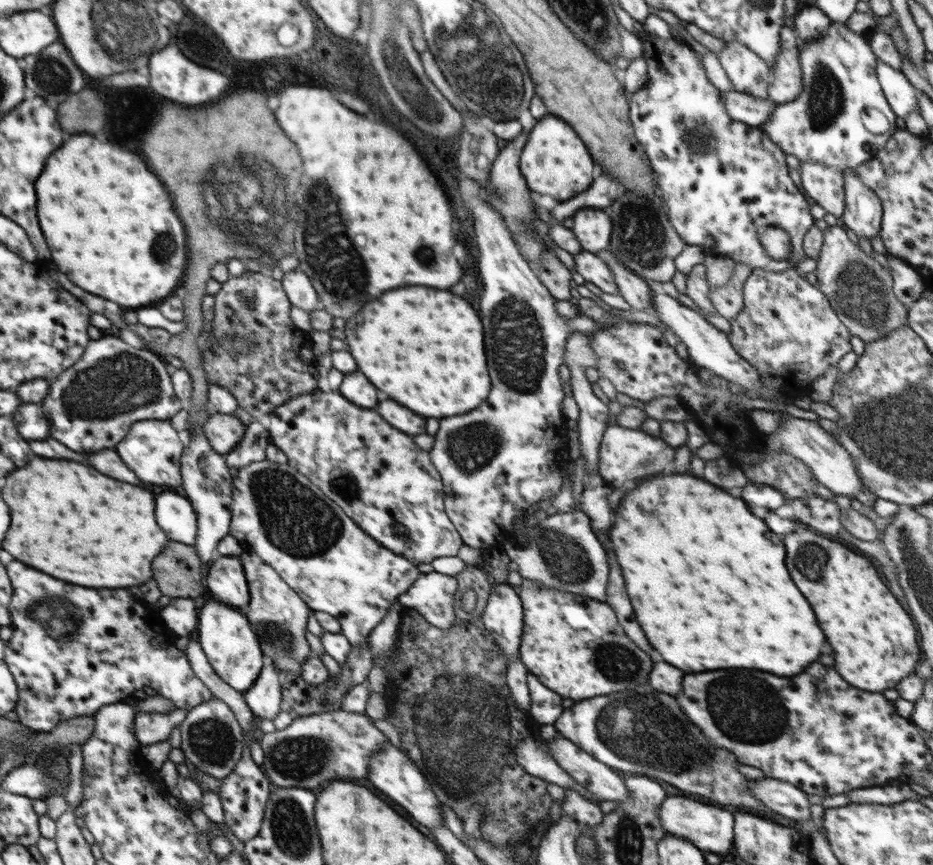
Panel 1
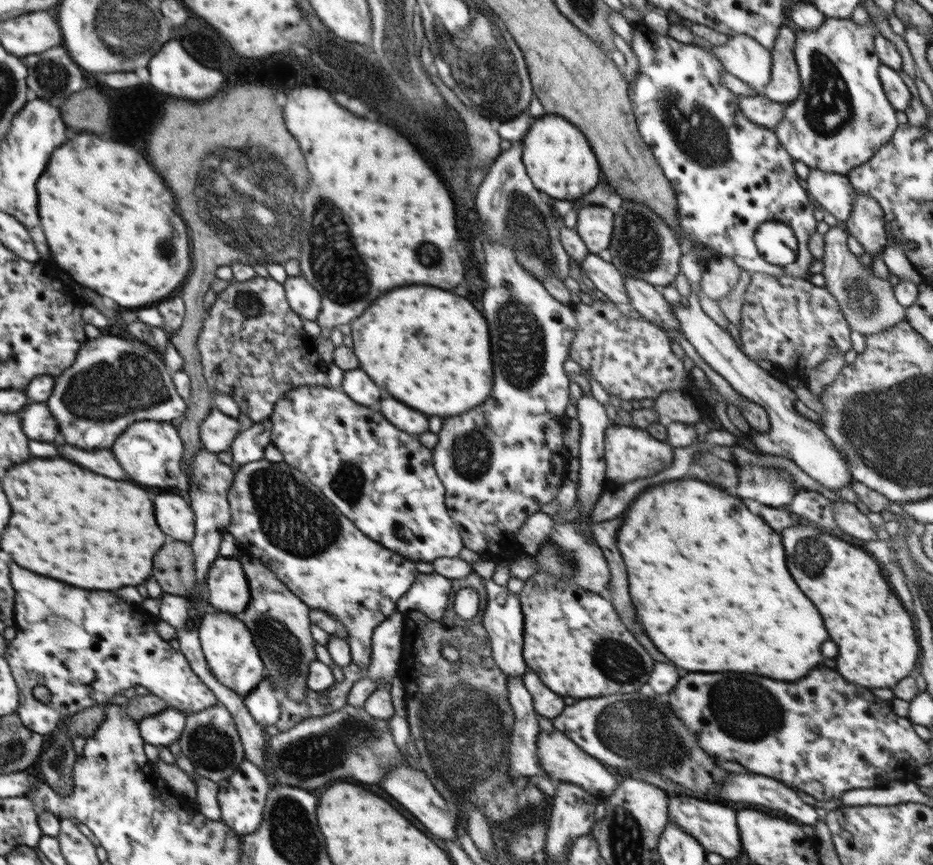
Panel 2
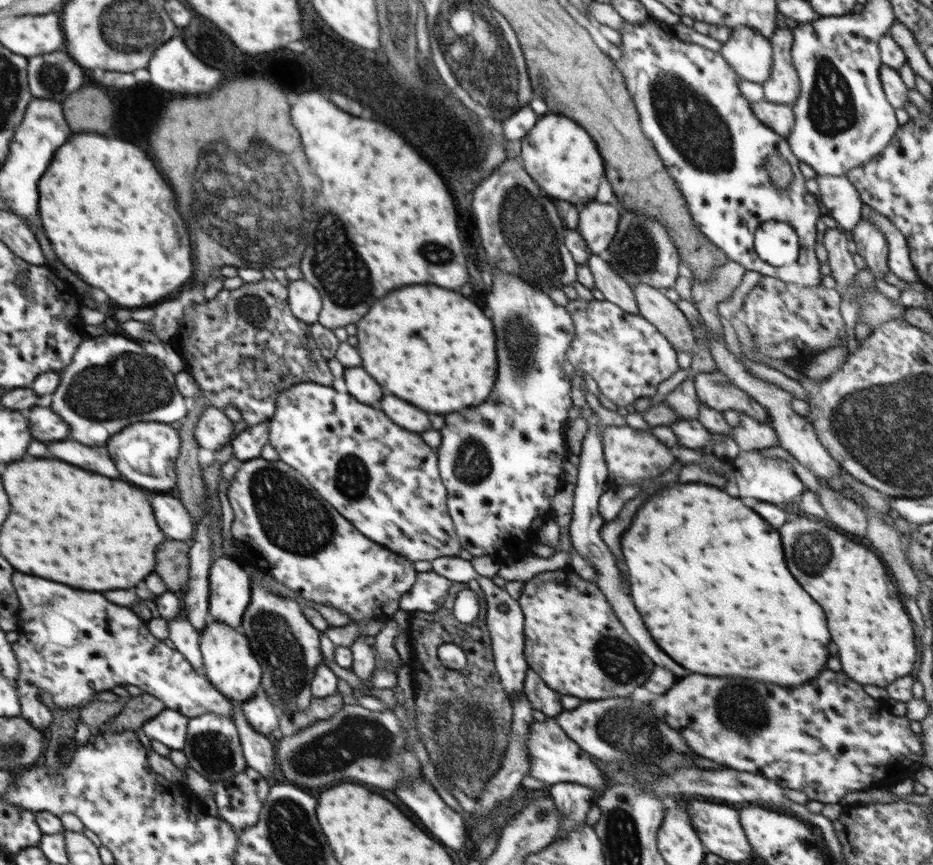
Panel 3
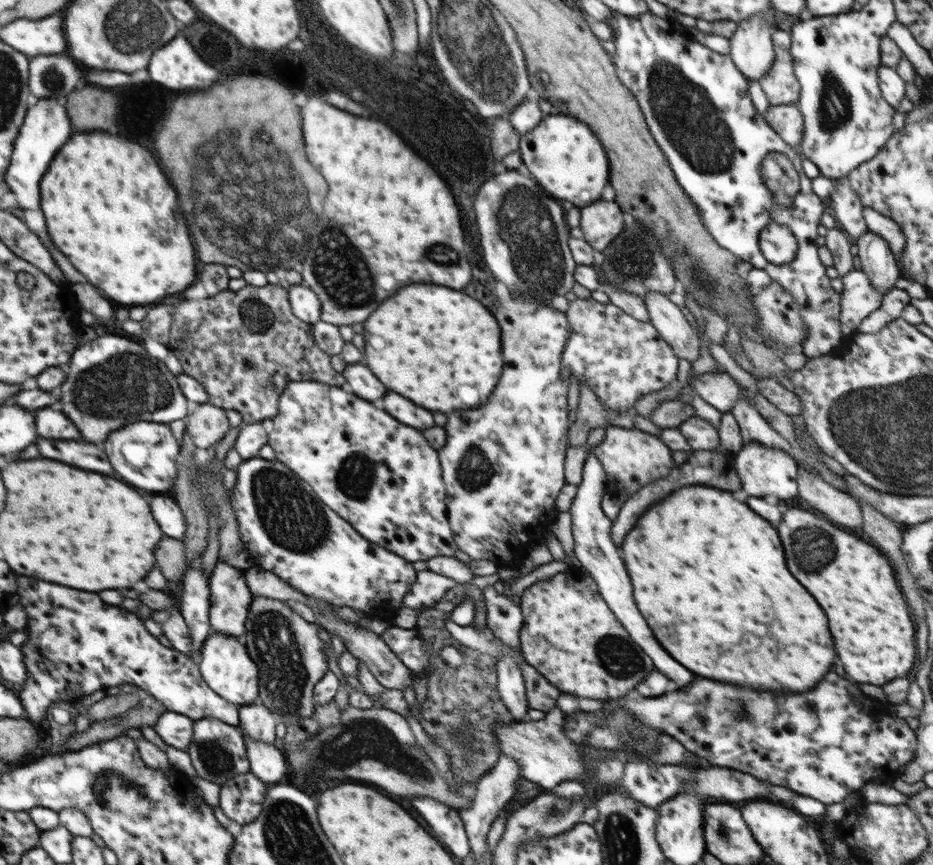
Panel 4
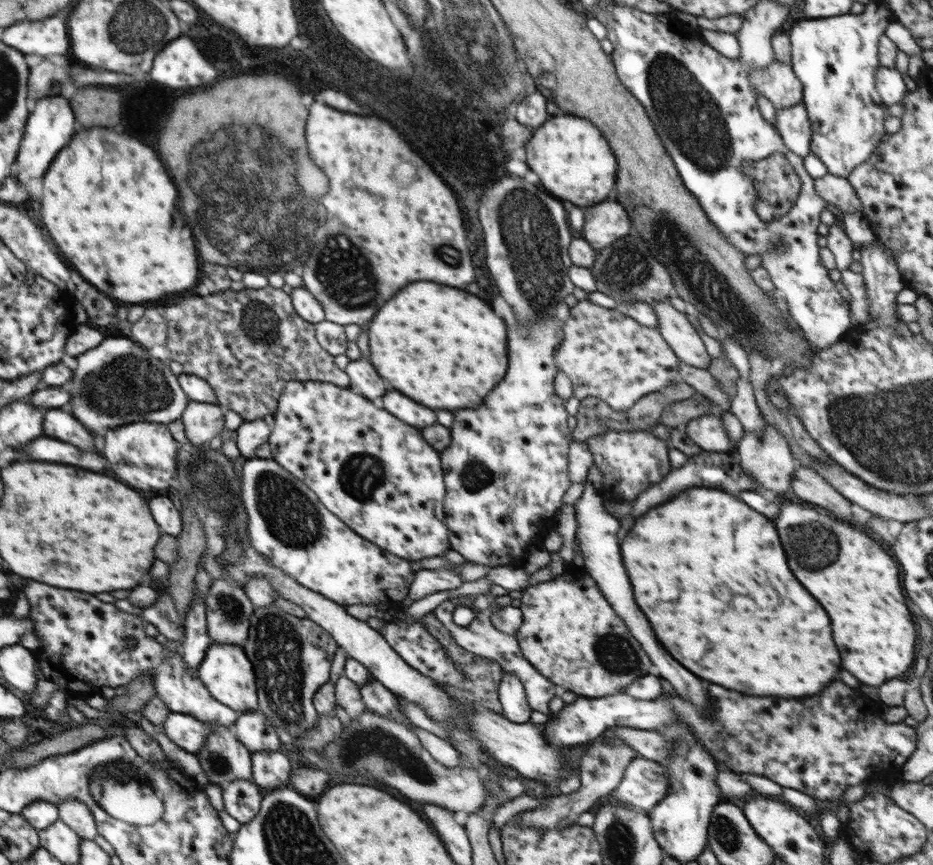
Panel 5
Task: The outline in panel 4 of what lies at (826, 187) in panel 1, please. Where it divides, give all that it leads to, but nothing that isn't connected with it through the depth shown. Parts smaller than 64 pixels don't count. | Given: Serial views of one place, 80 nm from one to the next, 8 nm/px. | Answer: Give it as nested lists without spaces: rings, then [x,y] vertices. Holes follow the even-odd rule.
[[[835,179],[835,187],[837,190],[829,198],[834,206],[837,226],[854,241],[860,238],[861,234],[869,231],[863,217],[864,206],[846,179]]]

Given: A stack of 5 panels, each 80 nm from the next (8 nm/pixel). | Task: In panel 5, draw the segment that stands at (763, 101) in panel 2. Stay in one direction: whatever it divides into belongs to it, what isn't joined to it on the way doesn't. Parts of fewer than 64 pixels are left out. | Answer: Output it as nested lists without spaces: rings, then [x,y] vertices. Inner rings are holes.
[[[802,104],[791,106],[790,108],[781,108],[777,110],[777,119],[775,129],[783,138],[783,143],[798,156],[808,156],[811,153],[812,124],[806,107]]]

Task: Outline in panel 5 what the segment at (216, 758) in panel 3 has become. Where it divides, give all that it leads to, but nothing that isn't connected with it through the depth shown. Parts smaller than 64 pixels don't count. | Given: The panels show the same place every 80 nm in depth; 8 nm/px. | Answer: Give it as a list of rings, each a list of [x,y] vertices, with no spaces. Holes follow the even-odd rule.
[[[207,723],[207,725],[211,728],[208,740],[201,746],[200,750],[194,752],[206,776],[222,789],[226,788],[233,780],[240,778],[251,780],[253,778],[251,752],[236,738],[231,726],[217,723]]]

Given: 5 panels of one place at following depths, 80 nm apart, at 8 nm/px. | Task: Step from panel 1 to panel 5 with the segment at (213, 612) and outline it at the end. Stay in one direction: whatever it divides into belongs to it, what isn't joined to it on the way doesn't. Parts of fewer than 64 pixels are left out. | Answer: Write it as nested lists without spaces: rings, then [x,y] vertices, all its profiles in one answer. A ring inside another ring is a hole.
[[[213,644],[205,652],[204,660],[200,663],[197,675],[208,692],[222,704],[226,704],[236,712],[257,710],[257,684],[252,661],[248,660],[244,649],[237,644]]]

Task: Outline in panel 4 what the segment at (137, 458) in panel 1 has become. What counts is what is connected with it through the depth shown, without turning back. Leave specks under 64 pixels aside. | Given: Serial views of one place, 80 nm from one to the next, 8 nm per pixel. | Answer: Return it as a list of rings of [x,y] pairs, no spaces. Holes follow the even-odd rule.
[[[136,421],[112,432],[106,438],[106,454],[114,472],[128,484],[142,490],[170,490],[177,479],[177,460],[180,456],[179,441],[172,435],[168,424]]]

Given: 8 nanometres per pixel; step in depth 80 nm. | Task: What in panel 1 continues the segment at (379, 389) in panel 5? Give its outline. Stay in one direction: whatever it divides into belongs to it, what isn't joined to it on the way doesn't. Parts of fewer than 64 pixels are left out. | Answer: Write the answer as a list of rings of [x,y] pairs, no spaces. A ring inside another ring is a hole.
[[[362,372],[345,374],[338,392],[362,408],[373,409],[378,404],[378,390],[368,382]]]

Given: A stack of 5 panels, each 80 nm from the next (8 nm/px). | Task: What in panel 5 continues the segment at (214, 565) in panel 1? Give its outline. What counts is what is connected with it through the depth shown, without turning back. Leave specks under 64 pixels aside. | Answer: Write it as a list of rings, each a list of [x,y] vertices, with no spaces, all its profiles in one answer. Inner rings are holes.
[[[223,576],[212,581],[206,596],[207,633],[213,644],[237,644],[241,646],[249,635],[249,620],[255,611],[245,593],[244,585]]]

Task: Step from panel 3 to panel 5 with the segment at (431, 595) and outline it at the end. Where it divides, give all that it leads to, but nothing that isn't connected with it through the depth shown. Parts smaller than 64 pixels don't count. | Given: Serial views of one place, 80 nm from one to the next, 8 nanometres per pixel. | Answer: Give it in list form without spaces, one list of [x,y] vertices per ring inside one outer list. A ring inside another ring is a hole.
[[[420,569],[415,573],[408,597],[415,602],[430,594],[442,592],[442,590],[458,588],[462,583],[463,580],[460,575],[457,575],[456,571]]]

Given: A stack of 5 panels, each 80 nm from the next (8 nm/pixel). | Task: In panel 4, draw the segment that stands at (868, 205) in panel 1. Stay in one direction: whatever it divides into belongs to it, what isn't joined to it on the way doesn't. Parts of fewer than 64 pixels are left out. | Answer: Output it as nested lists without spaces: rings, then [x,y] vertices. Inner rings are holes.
[[[871,230],[861,234],[854,242],[858,246],[861,270],[870,279],[870,284],[883,296],[895,287],[898,278],[901,277],[897,260],[888,242]]]

